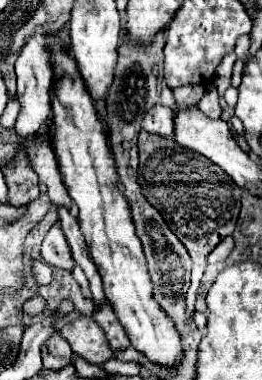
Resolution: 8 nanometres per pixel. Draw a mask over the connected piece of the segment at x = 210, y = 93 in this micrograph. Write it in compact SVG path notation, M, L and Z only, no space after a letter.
M210 83L206 87L206 95L202 97L198 109L204 109L204 113L208 113L212 119L218 119L220 113L222 113L222 107L220 107L220 101L218 101L218 89L214 83Z

